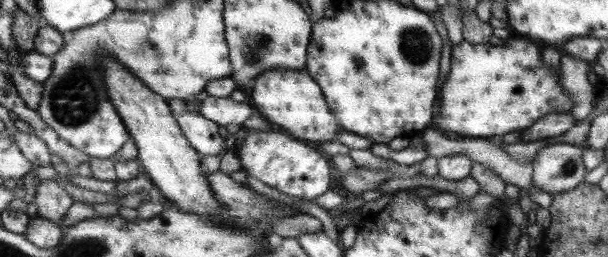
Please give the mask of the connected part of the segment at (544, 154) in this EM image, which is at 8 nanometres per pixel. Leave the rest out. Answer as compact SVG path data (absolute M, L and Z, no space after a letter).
M553 143L537 152L533 160L533 186L557 195L576 189L587 174L581 148L571 144Z

